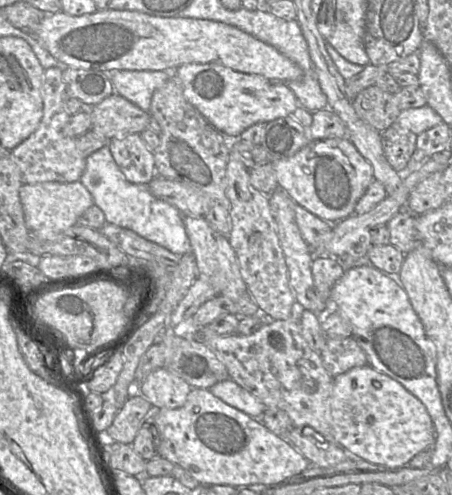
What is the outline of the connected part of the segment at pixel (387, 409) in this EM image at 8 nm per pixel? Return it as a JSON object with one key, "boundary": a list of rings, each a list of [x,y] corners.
{"boundary":[[[369,364],[333,377],[330,412],[335,441],[351,457],[399,469],[428,447],[434,450],[435,429],[423,403]]]}

